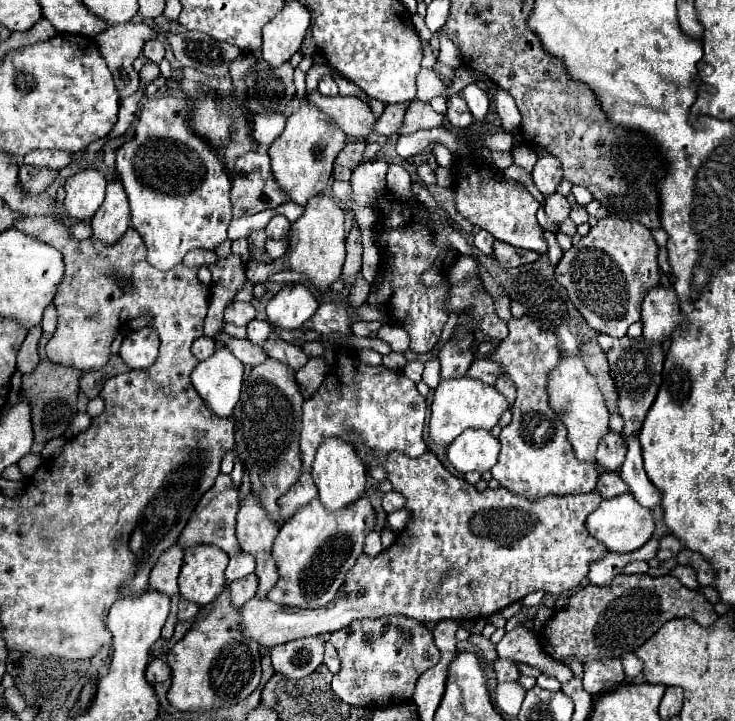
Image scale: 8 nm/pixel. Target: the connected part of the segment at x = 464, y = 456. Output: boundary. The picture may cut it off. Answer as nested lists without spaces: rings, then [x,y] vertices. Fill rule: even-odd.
[[[466,430],[448,446],[448,460],[458,472],[486,472],[498,458],[498,440],[488,430]]]

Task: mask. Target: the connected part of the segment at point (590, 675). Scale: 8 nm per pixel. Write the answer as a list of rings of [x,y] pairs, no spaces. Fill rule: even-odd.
[[[618,658],[588,662],[588,664],[584,664],[582,682],[584,682],[584,688],[594,696],[610,692],[624,682],[622,662]]]

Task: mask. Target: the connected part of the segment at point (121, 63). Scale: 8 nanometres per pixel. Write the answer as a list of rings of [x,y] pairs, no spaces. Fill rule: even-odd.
[[[118,24],[102,30],[96,38],[100,54],[104,56],[118,94],[134,94],[140,84],[138,72],[134,72],[132,62],[142,52],[146,40],[152,38],[152,30],[146,24]]]

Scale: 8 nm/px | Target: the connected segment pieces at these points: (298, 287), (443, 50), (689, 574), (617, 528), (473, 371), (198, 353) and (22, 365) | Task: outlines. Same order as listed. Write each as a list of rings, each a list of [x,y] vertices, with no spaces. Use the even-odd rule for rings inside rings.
[[[286,284],[266,306],[270,324],[292,330],[302,328],[302,324],[316,312],[318,300],[304,284]]]
[[[444,34],[439,36],[440,53],[438,61],[449,66],[456,67],[461,65],[461,55],[456,45]]]
[[[674,566],[672,570],[670,570],[670,574],[672,576],[678,576],[680,580],[682,580],[682,584],[684,586],[688,586],[688,588],[696,588],[698,590],[698,580],[696,580],[696,574],[694,574],[694,570],[692,568],[688,568],[688,566]]]
[[[626,492],[626,494],[614,496],[614,498],[602,500],[600,506],[586,518],[586,528],[588,528],[588,532],[590,532],[598,542],[602,542],[608,550],[626,554],[626,552],[638,550],[640,546],[644,546],[644,544],[652,538],[654,520],[652,520],[650,510],[644,508],[644,506],[640,506],[640,504],[636,502],[636,498],[634,498],[630,492]]]
[[[482,358],[482,360],[476,360],[476,362],[468,368],[466,376],[478,378],[478,380],[482,380],[482,382],[486,382],[486,384],[494,384],[496,378],[500,376],[500,366],[498,366],[496,362],[492,362],[490,358]]]
[[[200,336],[194,344],[192,344],[192,354],[198,358],[198,360],[206,360],[208,356],[212,356],[216,350],[216,344],[212,338],[206,338],[206,336]]]
[[[42,328],[28,330],[28,336],[26,336],[24,344],[18,350],[18,372],[22,372],[22,374],[32,372],[36,368],[36,364],[40,362],[40,358],[38,358],[40,334],[42,334]]]

